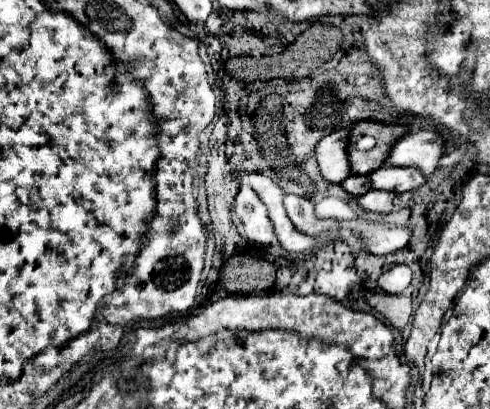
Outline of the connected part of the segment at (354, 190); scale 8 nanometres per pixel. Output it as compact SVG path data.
M349 176L349 178L345 178L345 180L341 182L341 188L343 188L345 192L349 192L351 196L355 196L355 198L357 198L357 196L363 196L365 192L371 190L367 176Z

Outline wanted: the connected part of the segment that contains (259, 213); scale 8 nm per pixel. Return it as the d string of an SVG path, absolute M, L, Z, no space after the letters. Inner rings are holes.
M241 186L235 198L235 212L245 226L245 234L251 242L269 246L275 242L273 224L267 218L265 204L257 198L257 194L249 186Z

